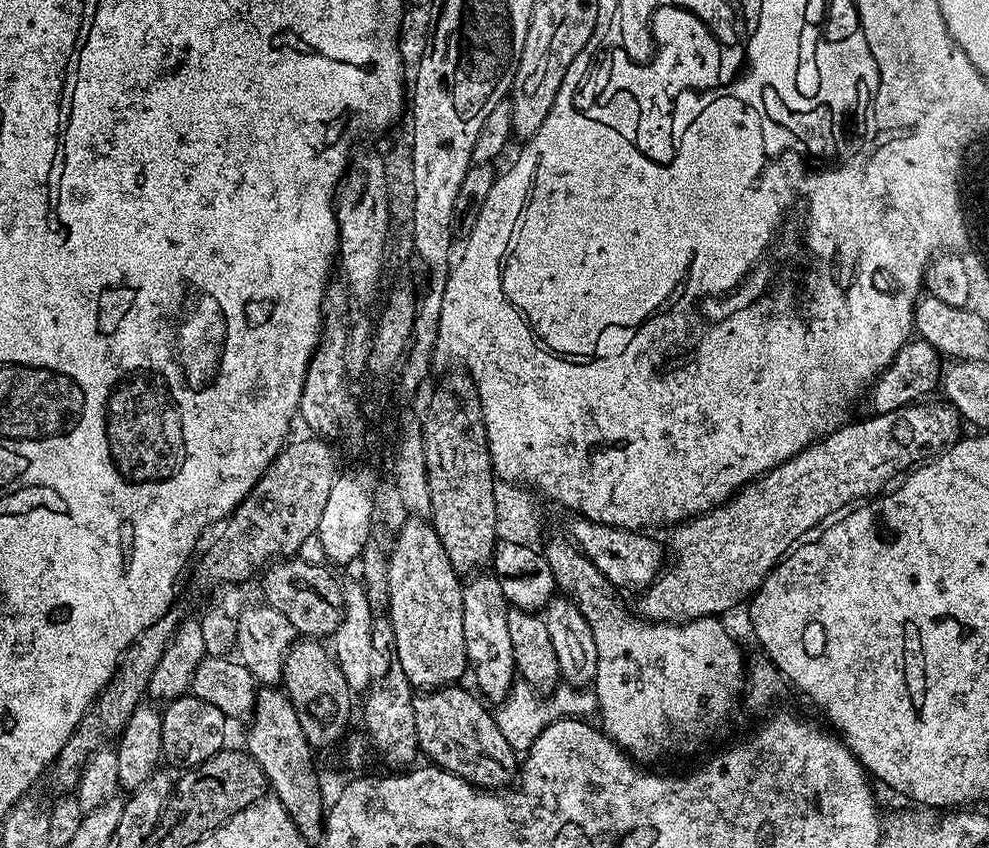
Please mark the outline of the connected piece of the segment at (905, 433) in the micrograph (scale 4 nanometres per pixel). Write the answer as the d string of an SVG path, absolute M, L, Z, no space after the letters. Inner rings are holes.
M913 402L893 412L872 414L869 420L856 420L853 424L841 423L840 427L809 448L802 449L794 458L782 462L759 480L745 484L727 503L717 504L709 512L683 521L673 531L677 532L672 536L672 548L670 544L671 555L672 552L676 555L676 561L673 564L671 561L641 595L644 597L640 600L639 611L649 620L683 622L703 616L719 617L724 614L720 612L738 607L744 599L745 603L793 545L809 535L807 532L811 528L819 529L825 521L843 513L849 506L881 495L887 480L907 473L956 443L961 435L960 413L947 402L924 403L928 402Z

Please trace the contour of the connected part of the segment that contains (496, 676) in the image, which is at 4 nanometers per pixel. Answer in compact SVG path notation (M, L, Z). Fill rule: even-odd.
M476 574L463 585L463 630L466 638L466 654L469 665L476 668L476 684L479 695L487 701L499 702L512 693L518 680L514 646L508 625L510 607L502 594L500 578L495 574Z

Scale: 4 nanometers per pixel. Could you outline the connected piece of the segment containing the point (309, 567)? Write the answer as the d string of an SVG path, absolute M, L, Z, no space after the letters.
M280 558L275 562L269 563L263 569L264 576L264 596L263 599L273 608L278 610L278 614L286 614L290 618L290 626L294 626L297 633L304 638L325 638L331 637L336 633L340 626L342 615L342 592L332 581L330 573L326 572L320 564L307 564L301 558Z

